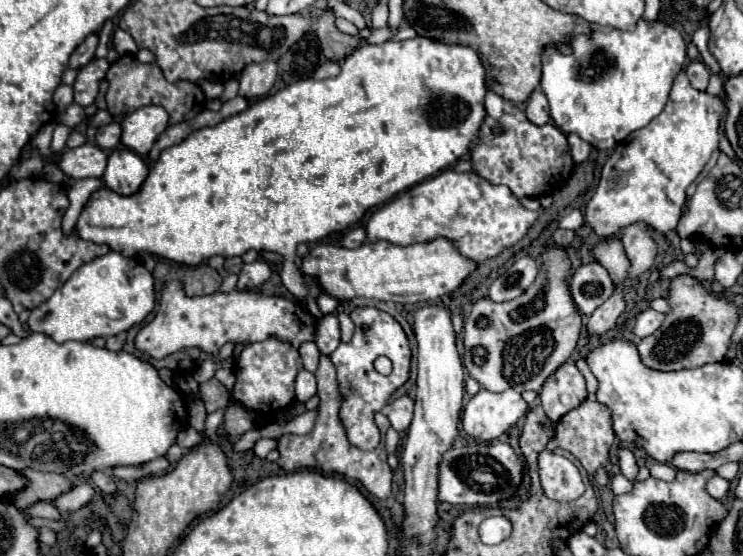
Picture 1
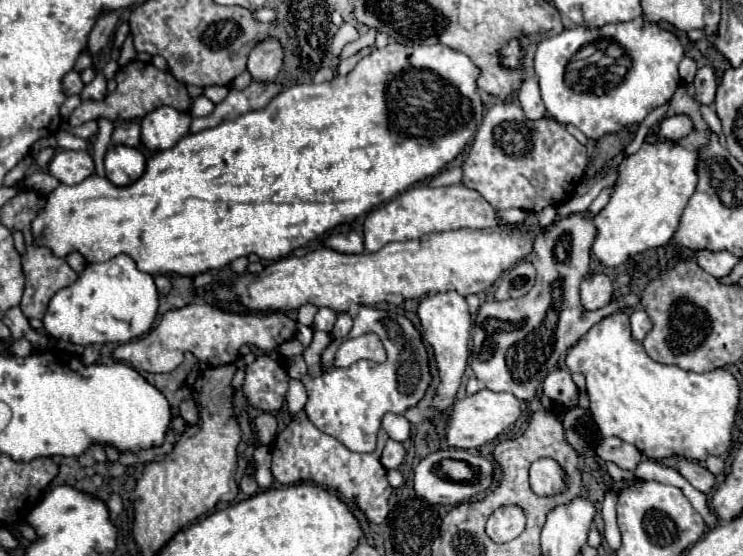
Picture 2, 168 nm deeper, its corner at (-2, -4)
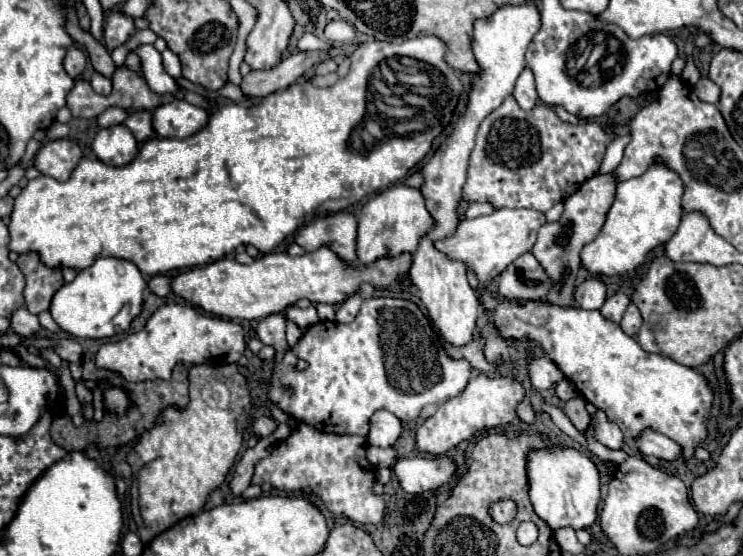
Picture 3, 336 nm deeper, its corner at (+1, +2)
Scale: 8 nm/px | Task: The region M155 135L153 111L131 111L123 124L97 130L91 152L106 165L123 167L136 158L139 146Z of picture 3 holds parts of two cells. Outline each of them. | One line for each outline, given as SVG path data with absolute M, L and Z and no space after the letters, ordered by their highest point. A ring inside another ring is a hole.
M131 111L123 124L132 131L139 145L156 135L153 126L153 111Z
M121 124L99 128L91 144L91 152L106 165L123 167L136 158L139 146L132 131Z

